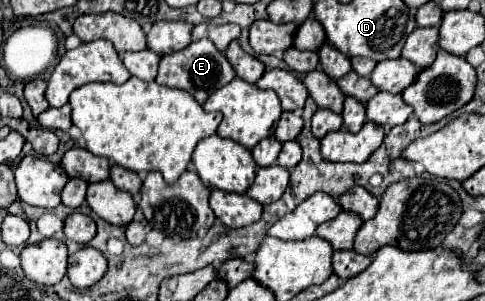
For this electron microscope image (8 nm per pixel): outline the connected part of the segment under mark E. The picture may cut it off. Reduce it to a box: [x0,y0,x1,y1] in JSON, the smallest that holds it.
[156,39,236,105]

